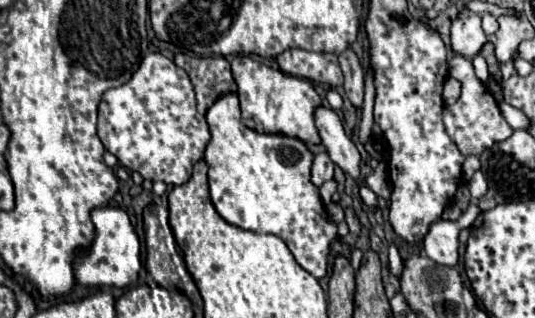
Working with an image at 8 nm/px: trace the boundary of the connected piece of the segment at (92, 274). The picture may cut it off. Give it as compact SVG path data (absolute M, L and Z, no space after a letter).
M96 208L92 210L92 222L96 238L90 248L78 252L74 262L76 282L88 288L126 288L138 280L140 270L140 240L130 224L130 218L120 208Z

